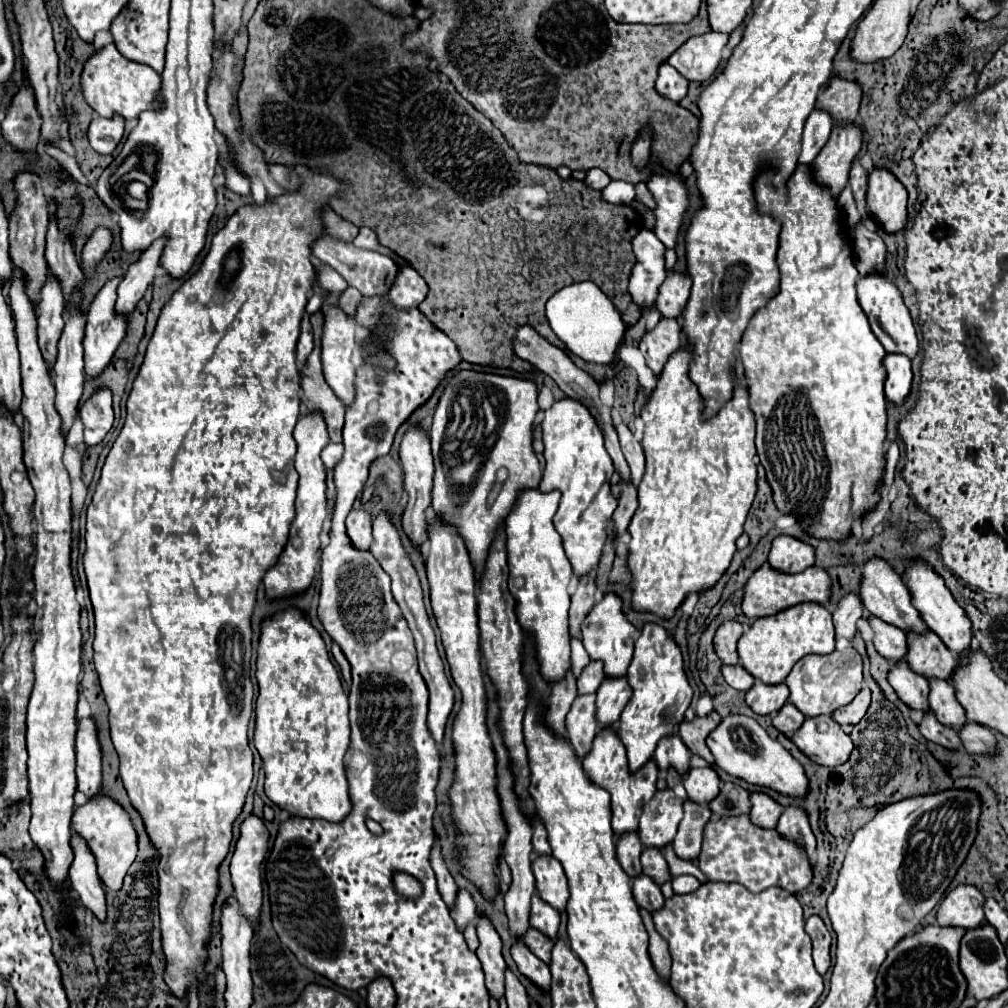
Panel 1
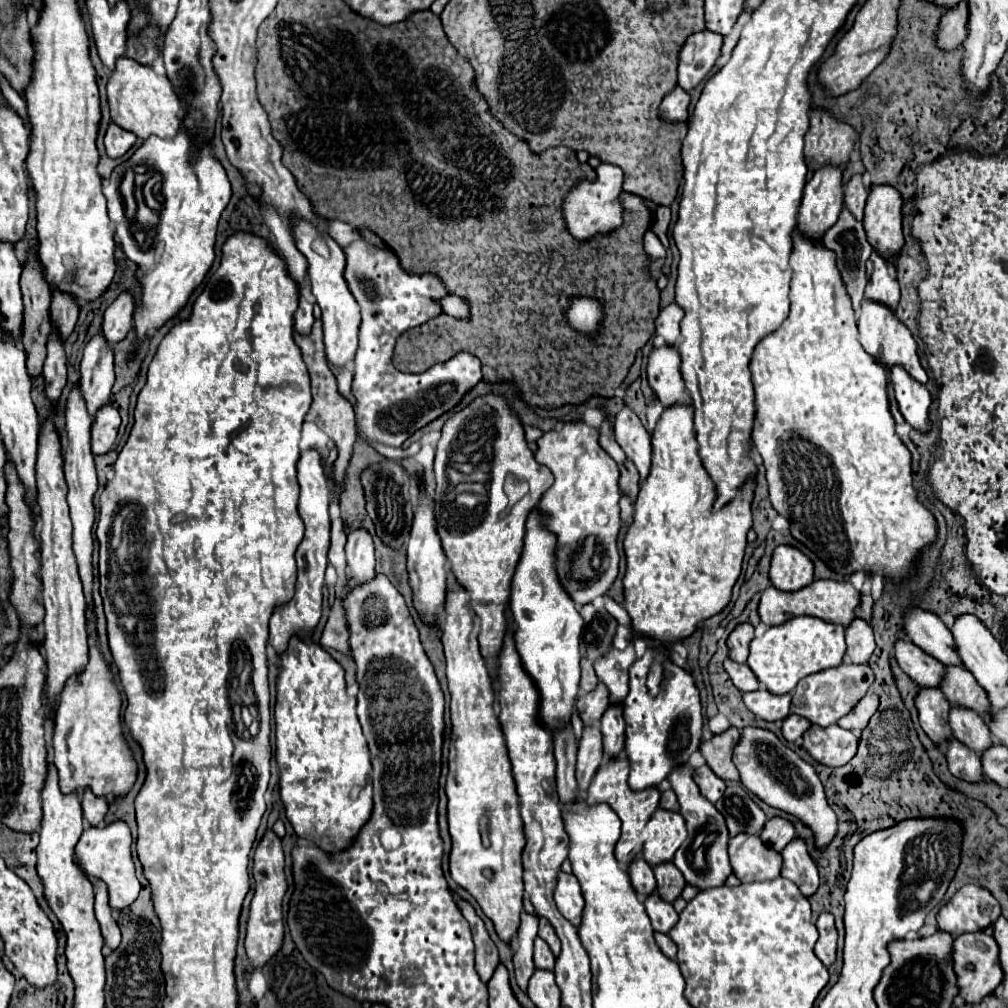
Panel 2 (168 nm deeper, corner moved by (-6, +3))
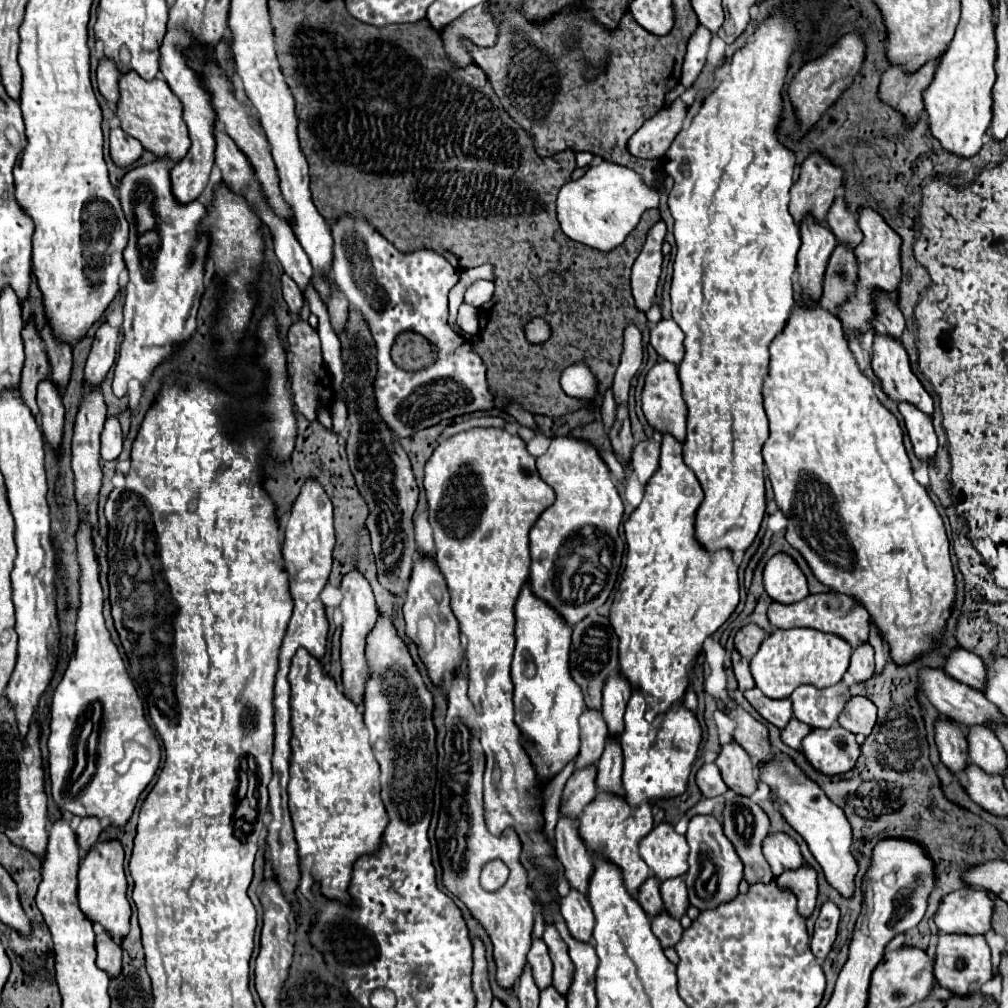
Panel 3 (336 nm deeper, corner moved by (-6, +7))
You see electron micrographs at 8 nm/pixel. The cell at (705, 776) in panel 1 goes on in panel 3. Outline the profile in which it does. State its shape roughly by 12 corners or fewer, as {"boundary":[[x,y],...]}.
{"boundary":[[716,764],[696,774],[702,796],[722,796],[728,790]]}

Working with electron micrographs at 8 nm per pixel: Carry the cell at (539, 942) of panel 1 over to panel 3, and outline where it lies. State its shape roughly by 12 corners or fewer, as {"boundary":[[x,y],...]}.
{"boundary":[[532,938],[528,964],[540,990],[552,984],[552,960],[544,940]]}

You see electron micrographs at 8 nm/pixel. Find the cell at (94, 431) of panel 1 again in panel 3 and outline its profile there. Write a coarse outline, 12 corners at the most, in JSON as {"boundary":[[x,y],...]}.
{"boundary":[[108,418],[102,432],[102,458],[116,460],[122,452],[118,418]]}

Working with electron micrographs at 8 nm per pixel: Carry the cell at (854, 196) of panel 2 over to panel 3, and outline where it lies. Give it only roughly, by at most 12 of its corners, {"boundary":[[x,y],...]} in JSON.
{"boundary":[[844,198],[828,212],[828,226],[838,242],[856,248],[862,232]]}

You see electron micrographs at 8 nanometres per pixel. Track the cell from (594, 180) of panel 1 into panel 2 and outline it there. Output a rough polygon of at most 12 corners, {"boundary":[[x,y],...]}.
{"boundary":[[596,168],[562,206],[578,240],[622,224],[622,170]]}

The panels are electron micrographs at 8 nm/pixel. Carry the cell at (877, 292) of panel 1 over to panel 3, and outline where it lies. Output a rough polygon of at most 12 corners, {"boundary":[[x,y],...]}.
{"boundary":[[874,332],[872,370],[890,400],[926,416],[932,398],[902,342]]}

